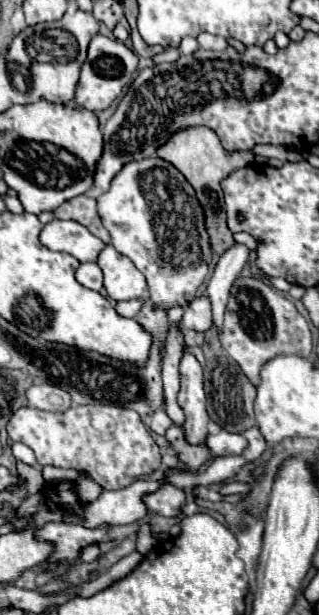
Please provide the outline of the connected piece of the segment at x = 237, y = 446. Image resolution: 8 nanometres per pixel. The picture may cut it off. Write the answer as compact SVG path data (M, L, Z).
M219 431L215 435L207 435L205 445L209 449L209 453L213 457L221 457L221 455L239 455L243 453L243 449L247 447L247 441L243 435L235 435L229 431Z

